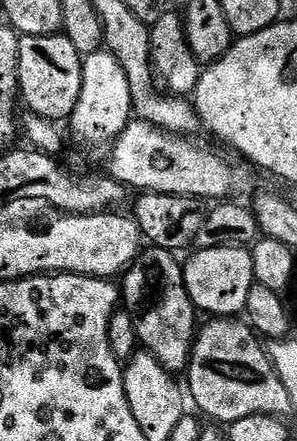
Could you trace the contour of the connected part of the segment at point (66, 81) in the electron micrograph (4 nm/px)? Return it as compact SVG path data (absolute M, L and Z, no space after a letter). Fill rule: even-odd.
M63 33L56 35L25 35L19 45L20 98L32 114L56 123L72 118L82 92L83 57Z

